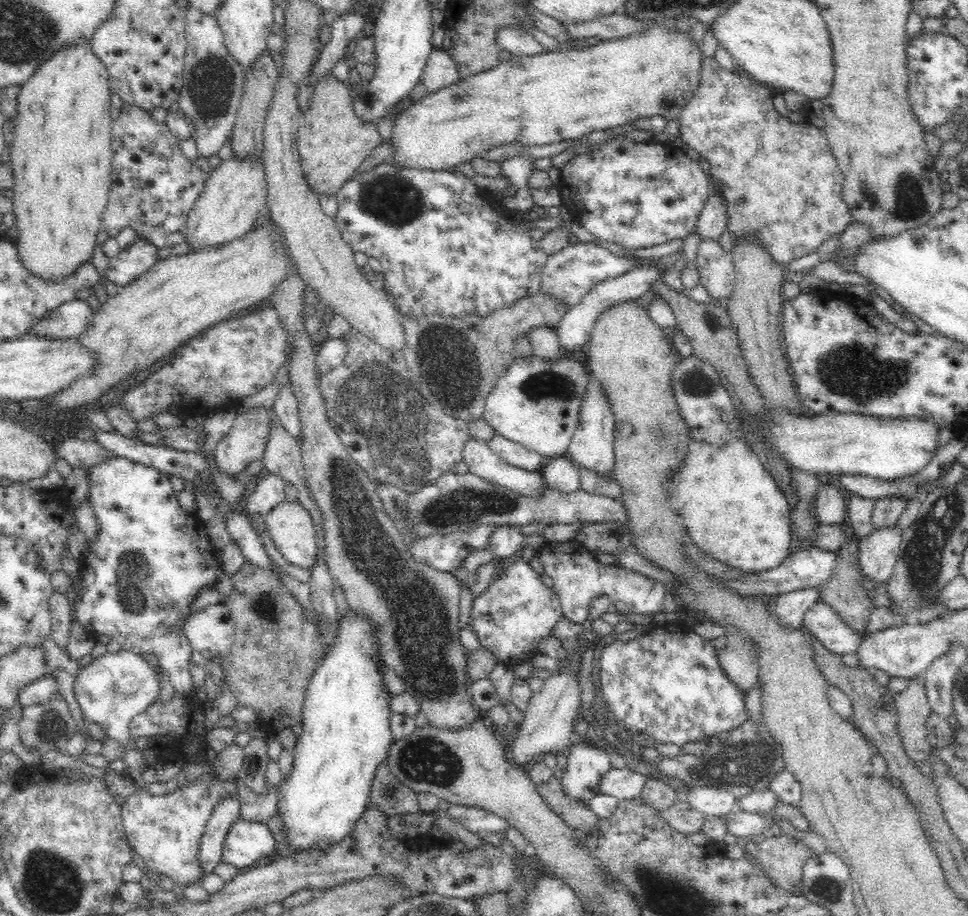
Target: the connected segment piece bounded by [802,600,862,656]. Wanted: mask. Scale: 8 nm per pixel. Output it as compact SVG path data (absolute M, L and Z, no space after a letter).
M821 600L812 604L804 613L802 628L819 642L825 650L842 656L854 653L862 638L852 632L838 615Z

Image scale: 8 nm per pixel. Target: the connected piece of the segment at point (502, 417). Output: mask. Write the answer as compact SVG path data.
M565 352L553 359L542 359L532 354L521 361L514 360L487 398L483 418L495 434L537 452L543 461L564 457L579 428L590 376L593 374L582 353Z

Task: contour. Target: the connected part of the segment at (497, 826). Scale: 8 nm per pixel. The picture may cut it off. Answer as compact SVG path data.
M450 804L446 811L454 820L458 820L458 823L473 833L486 830L502 834L506 828L510 827L510 823L504 817L484 808Z

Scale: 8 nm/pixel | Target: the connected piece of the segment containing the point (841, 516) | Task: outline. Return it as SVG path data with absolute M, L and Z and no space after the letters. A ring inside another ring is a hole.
M832 483L824 484L822 490L816 492L816 500L814 500L818 522L846 524L847 502L848 499L840 492L840 488L836 488Z

